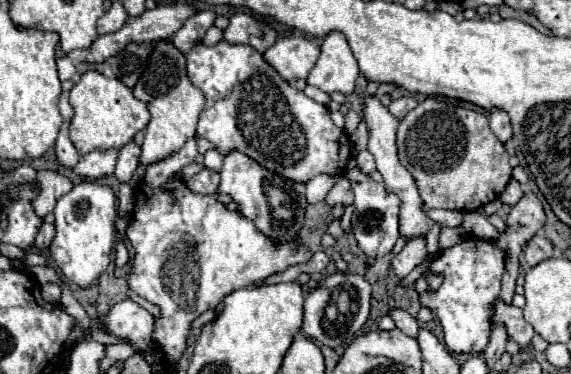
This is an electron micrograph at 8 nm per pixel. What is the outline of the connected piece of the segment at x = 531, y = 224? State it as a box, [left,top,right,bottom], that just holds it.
[495,192,545,304]

